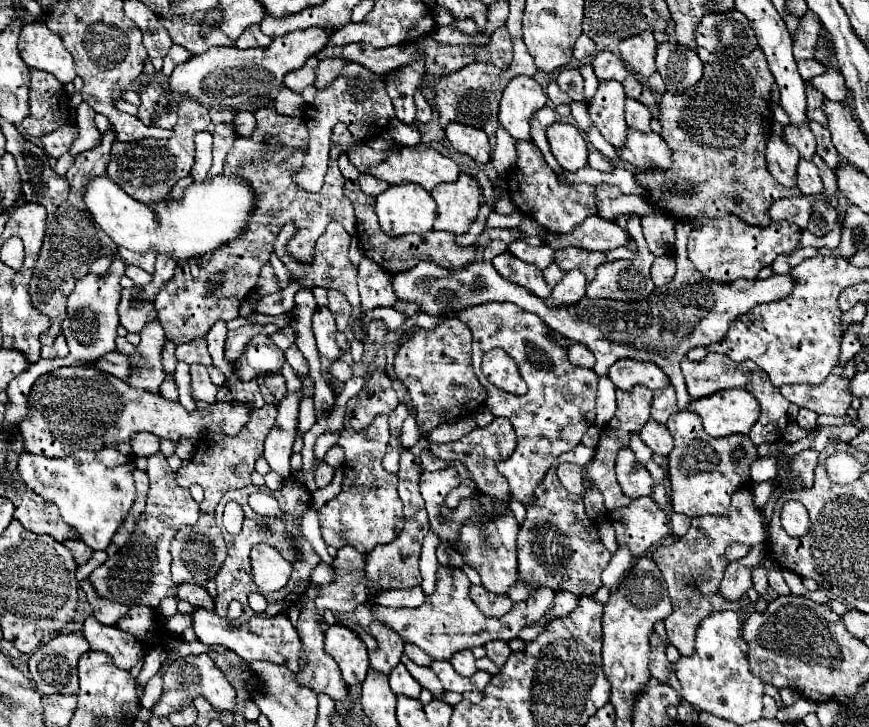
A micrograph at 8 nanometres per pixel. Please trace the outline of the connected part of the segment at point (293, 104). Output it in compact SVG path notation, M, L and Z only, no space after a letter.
M283 88L277 94L277 98L273 100L273 108L283 116L303 116L305 102L303 102L301 94L295 94L295 92Z

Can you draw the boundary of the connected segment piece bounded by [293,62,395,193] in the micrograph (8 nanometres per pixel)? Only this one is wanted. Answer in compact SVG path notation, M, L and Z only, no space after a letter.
M345 64L341 74L323 90L317 90L315 100L307 106L305 116L307 120L307 130L309 130L309 146L307 154L303 158L303 168L293 176L295 183L312 193L321 190L324 184L325 172L327 172L327 152L329 152L329 136L331 128L337 122L343 122L353 138L369 140L371 136L383 132L389 124L391 118L395 118L393 102L387 96L385 90L385 80L379 78L379 74L367 70L365 66L359 64Z

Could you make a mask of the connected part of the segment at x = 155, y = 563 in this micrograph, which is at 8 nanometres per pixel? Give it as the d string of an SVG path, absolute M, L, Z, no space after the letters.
M157 452L147 458L147 476L151 482L149 494L147 494L147 508L137 524L137 532L131 536L131 542L127 546L127 554L115 554L105 564L95 568L89 576L89 582L93 584L95 592L101 598L121 602L125 606L145 604L151 608L157 608L159 602L167 596L175 596L177 586L171 580L169 566L171 566L171 554L169 544L175 536L175 532L183 524L195 524L199 518L199 504L193 500L191 492L187 488L181 488L175 482L175 472L169 468L167 458Z

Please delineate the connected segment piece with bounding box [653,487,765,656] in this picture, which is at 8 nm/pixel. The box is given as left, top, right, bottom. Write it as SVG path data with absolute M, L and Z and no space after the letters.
M745 487L740 488L733 494L731 501L733 501L731 514L727 518L715 518L715 516L695 518L691 522L689 532L683 538L675 540L667 548L665 546L655 548L655 554L653 554L653 560L659 566L663 580L667 582L667 592L673 606L673 612L665 618L665 632L667 632L669 644L673 644L681 656L693 654L695 626L705 618L705 614L711 614L715 610L733 610L729 602L723 602L723 598L719 598L719 582L727 568L725 548L731 542L743 542L743 544L755 546L765 540L763 518L759 516L759 510L753 506L752 502L753 491Z

